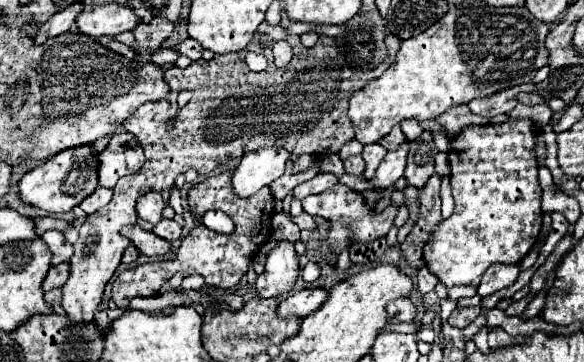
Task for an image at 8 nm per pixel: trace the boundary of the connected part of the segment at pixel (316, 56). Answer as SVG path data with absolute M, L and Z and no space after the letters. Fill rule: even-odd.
M263 22L247 50L223 56L215 54L213 60L197 60L185 70L171 66L165 72L167 84L171 86L169 96L163 102L149 102L147 106L141 106L123 124L127 132L139 138L147 162L139 172L121 178L113 188L111 202L99 212L87 216L85 224L79 228L79 240L73 244L75 254L71 258L69 280L63 286L61 298L61 306L71 324L87 324L93 320L101 304L105 284L121 264L123 250L131 244L119 234L119 230L137 222L135 202L139 196L153 190L171 190L175 186L175 178L189 168L209 176L247 152L273 146L277 138L285 138L285 146L293 154L317 156L337 154L343 144L355 138L351 120L347 118L349 98L353 92L379 78L393 64L399 40L393 34L387 34L387 60L367 74L355 74L353 70L339 66L339 50L335 50L333 38L319 36L315 48L305 48L299 42L299 36L285 34L283 30L285 28L281 26L269 28ZM259 34L267 34L275 40L287 40L293 46L293 60L285 68L275 68L273 52L269 46L259 44ZM249 50L261 52L269 60L267 70L251 72L247 68L245 54ZM181 90L191 90L193 94L191 102L183 108L177 106L177 94ZM169 122L173 122L173 128L169 128Z

